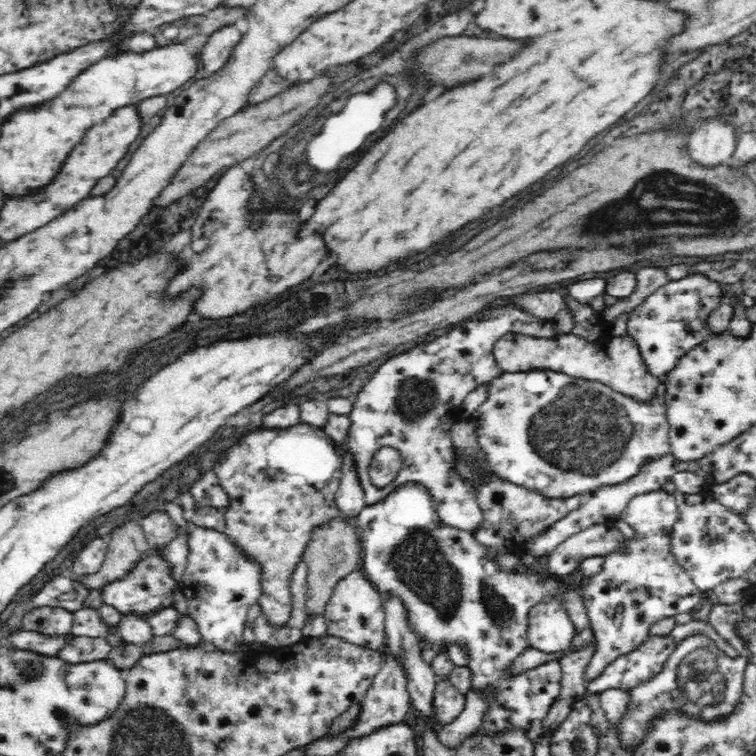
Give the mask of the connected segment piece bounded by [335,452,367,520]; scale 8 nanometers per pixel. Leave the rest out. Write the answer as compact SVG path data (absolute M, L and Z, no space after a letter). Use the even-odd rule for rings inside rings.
M346 452L343 464L343 480L335 496L336 507L340 511L341 518L347 520L358 516L363 508L366 508L364 492L358 483L356 471L352 469L352 459Z

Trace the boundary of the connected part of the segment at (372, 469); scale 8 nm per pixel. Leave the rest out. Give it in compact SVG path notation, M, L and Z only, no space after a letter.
M383 446L376 451L368 467L369 481L374 489L386 489L400 474L403 458L392 446Z

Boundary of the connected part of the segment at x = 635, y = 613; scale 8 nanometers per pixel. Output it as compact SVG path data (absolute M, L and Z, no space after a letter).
M660 490L632 497L621 512L620 518L632 527L632 536L624 537L617 542L616 548L609 549L602 556L600 572L580 585L587 611L590 612L591 626L596 640L595 651L585 668L586 680L594 678L602 670L602 666L606 666L616 656L626 654L646 641L650 637L648 628L652 622L681 613L694 612L700 602L701 590L692 582L691 576L684 570L672 551L675 524L679 519L679 510L673 495Z

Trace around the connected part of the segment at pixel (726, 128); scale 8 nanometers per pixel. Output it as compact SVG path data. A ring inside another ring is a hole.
M708 120L708 124L686 138L688 156L701 167L724 168L734 152L735 141L730 124L722 120Z

